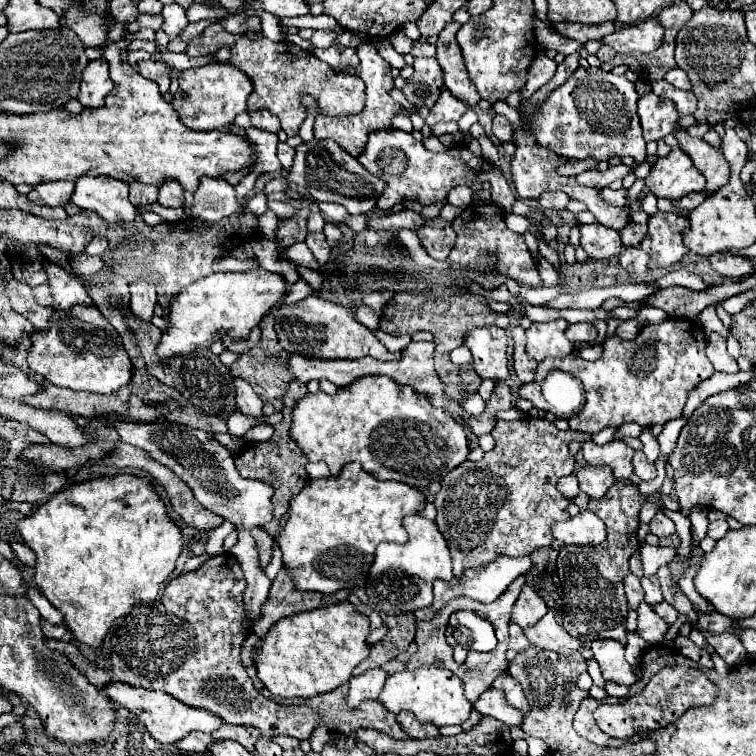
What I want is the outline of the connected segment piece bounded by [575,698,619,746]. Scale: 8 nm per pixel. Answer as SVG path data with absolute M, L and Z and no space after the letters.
M593 698L581 702L581 708L579 708L577 714L575 714L575 730L577 730L579 736L587 738L587 740L593 742L593 744L599 744L599 746L619 746L617 740L613 740L611 736L603 734L603 732L597 728L595 720L593 720L593 710L595 710L599 704L601 704L601 700L593 700Z

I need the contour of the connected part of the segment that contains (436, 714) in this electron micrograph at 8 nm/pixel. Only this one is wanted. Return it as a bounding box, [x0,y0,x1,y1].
[379,666,473,726]

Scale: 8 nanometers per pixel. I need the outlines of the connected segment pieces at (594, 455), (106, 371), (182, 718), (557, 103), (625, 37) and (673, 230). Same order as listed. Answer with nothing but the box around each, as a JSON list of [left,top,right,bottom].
[[581,440,633,480],[27,306,133,394],[101,682,223,744],[527,66,647,164],[603,16,663,54],[641,212,689,268]]

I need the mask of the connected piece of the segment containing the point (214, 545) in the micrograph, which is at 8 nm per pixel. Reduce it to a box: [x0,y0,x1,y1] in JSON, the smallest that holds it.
[206,520,233,557]

